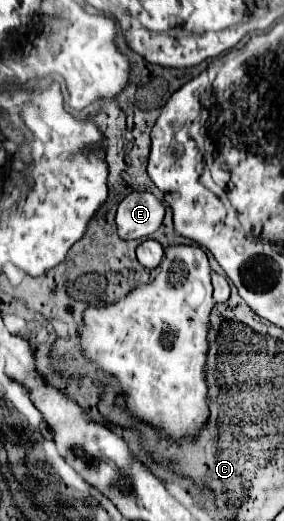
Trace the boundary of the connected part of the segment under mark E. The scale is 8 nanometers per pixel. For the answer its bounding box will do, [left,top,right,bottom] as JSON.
[115,193,165,239]

